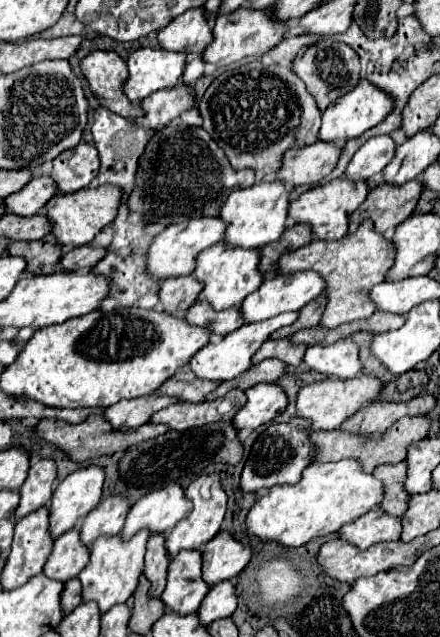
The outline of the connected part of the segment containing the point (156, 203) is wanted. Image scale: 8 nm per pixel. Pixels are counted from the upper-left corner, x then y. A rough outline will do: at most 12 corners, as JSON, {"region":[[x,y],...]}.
{"region":[[167,125],[139,157],[131,213],[217,217],[235,171],[203,127]]}

